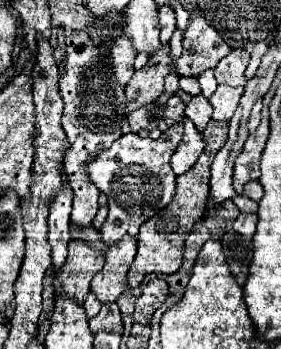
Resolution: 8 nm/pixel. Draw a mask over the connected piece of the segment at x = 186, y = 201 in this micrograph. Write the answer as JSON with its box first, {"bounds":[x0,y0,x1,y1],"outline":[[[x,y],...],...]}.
{"bounds":[128,120,228,288],"outline":[[[210,120],[208,126],[202,132],[206,140],[206,148],[200,154],[198,162],[186,172],[176,178],[176,196],[174,200],[162,208],[154,218],[142,224],[140,234],[138,234],[138,254],[130,266],[128,272],[128,286],[136,288],[146,274],[174,274],[180,264],[182,264],[182,254],[184,254],[184,240],[188,238],[192,226],[204,218],[206,214],[206,198],[208,198],[208,180],[210,180],[210,166],[214,154],[224,146],[226,136],[228,136],[228,122],[216,122]]]}

